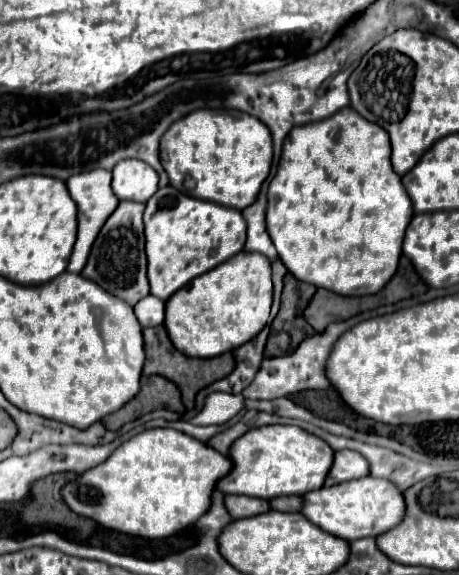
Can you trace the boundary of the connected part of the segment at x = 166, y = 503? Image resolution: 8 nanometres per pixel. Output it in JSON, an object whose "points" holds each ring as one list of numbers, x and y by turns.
{"points":[[152,428,132,436,122,446,118,446,118,450,106,462,86,470,86,474,80,474,76,480,68,482,62,488,62,498,70,506,70,510,84,518,92,518,104,528,140,538,166,538,192,526,210,508,210,494,214,490,214,484,222,476,226,476,230,468,230,458,218,454,208,444,198,442,196,438,172,428]]}

